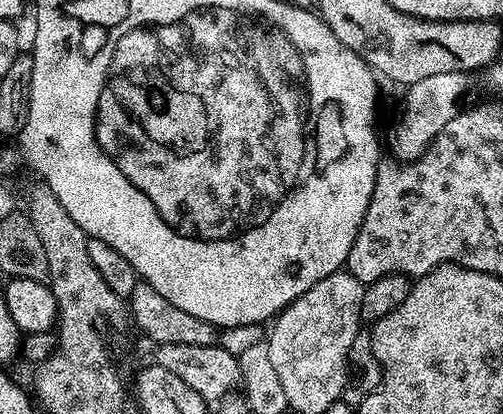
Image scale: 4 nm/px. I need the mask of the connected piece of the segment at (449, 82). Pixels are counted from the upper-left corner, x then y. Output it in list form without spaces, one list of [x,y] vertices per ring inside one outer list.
[[[465,71],[459,73],[435,73],[420,81],[408,84],[399,119],[393,129],[391,147],[394,158],[400,162],[413,162],[420,159],[423,152],[440,136],[443,128],[460,114],[459,101],[471,85],[472,76]]]

